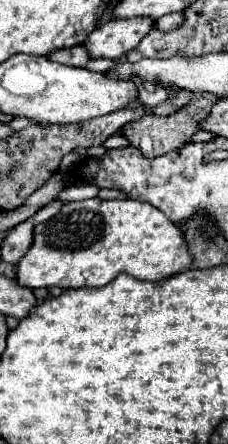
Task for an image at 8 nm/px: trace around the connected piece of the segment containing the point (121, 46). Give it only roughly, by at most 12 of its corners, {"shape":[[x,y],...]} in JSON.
{"shape":[[113,18],[83,42],[91,58],[121,60],[155,18]]}

